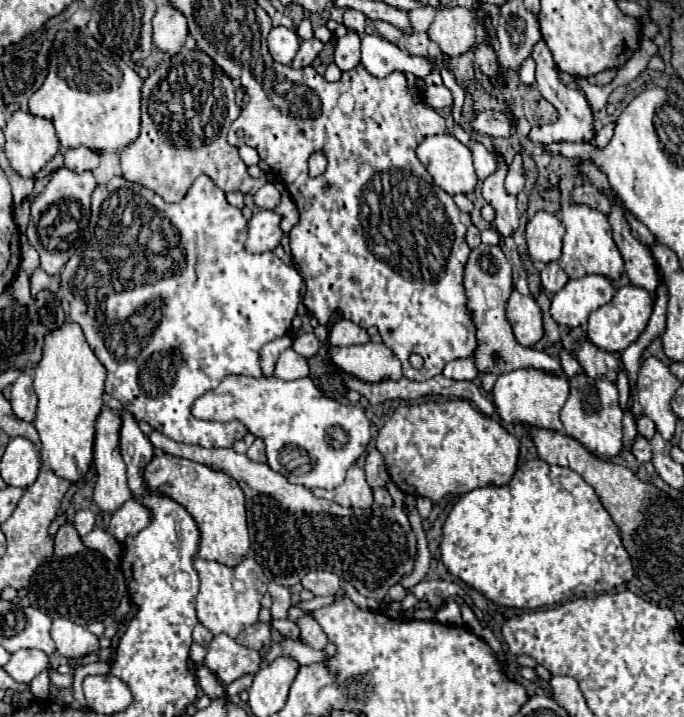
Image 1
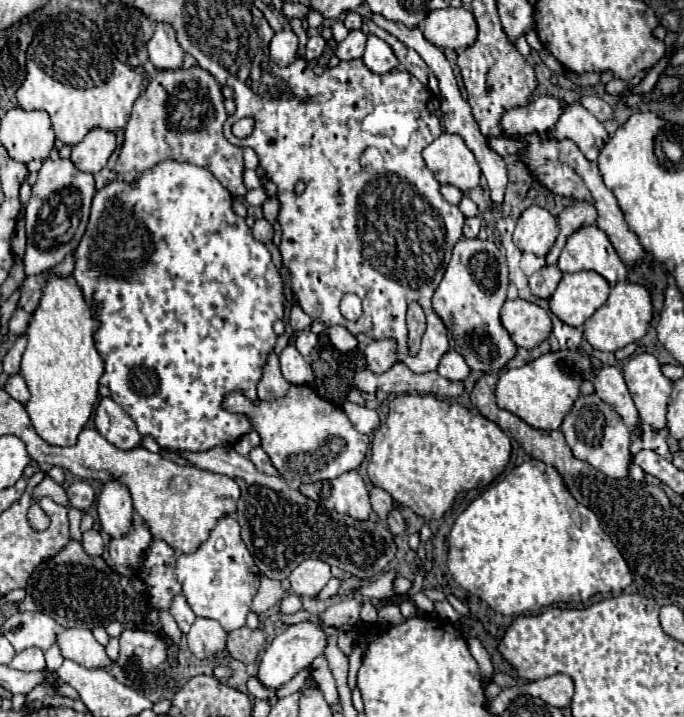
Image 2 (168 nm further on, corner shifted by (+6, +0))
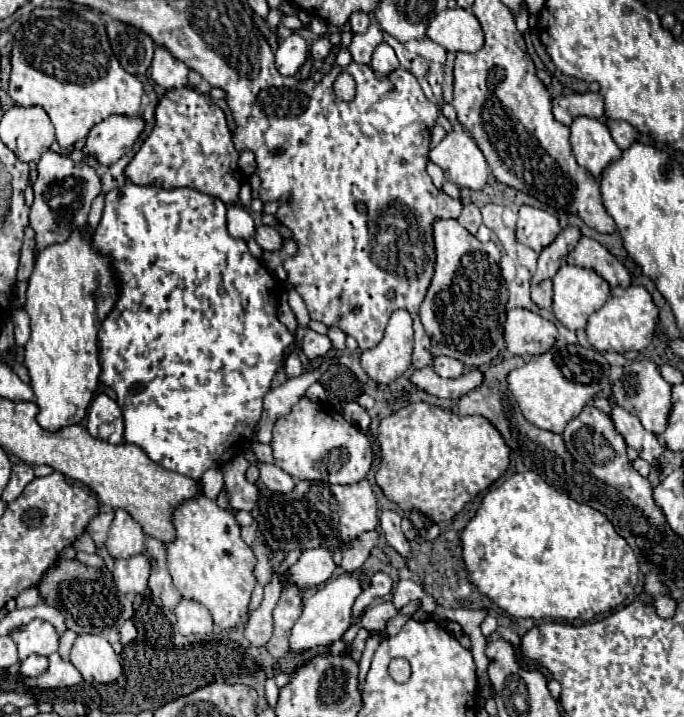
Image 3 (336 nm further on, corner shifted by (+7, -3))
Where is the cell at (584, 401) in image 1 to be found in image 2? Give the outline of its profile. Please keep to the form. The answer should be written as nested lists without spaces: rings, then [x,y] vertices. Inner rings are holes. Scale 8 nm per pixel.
[[[580,395],[578,401],[574,403],[572,411],[566,415],[564,423],[562,423],[562,433],[566,437],[566,443],[570,445],[572,453],[580,459],[580,461],[588,461],[594,469],[602,471],[606,477],[614,477],[614,479],[626,479],[628,477],[628,467],[632,463],[632,455],[630,455],[630,431],[626,429],[626,425],[622,423],[622,417],[618,413],[614,413],[602,399],[598,399],[598,395]]]

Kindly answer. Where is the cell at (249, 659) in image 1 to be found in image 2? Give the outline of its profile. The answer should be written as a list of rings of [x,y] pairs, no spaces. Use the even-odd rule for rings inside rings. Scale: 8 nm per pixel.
[[[196,617],[196,621],[190,625],[190,631],[186,633],[186,639],[190,651],[202,659],[212,657],[226,647],[226,631],[214,619]]]

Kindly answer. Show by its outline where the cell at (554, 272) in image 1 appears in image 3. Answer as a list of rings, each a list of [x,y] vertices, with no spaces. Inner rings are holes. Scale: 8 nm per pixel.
[[[543,280],[535,286],[531,286],[531,300],[539,308],[551,308],[551,296],[553,296],[553,282],[551,280]]]

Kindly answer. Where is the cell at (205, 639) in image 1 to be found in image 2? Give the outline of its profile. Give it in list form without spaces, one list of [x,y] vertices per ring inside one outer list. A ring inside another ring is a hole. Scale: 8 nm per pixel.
[[[176,595],[176,597],[172,599],[172,603],[170,603],[170,613],[172,613],[172,617],[176,619],[176,623],[178,623],[178,627],[180,627],[182,633],[186,633],[186,631],[190,629],[192,621],[196,619],[194,611],[190,609],[190,605],[186,603],[186,599],[184,599],[182,595]]]

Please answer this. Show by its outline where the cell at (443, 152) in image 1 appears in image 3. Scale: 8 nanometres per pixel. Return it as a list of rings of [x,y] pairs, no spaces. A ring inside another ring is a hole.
[[[463,130],[449,132],[435,148],[431,148],[429,160],[441,166],[447,180],[461,188],[481,190],[489,176],[483,152]]]

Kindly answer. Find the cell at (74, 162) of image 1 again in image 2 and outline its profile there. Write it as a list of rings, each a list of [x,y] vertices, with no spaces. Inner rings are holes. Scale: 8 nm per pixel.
[[[94,129],[72,147],[72,163],[86,173],[98,173],[106,167],[110,155],[116,151],[116,133]]]

